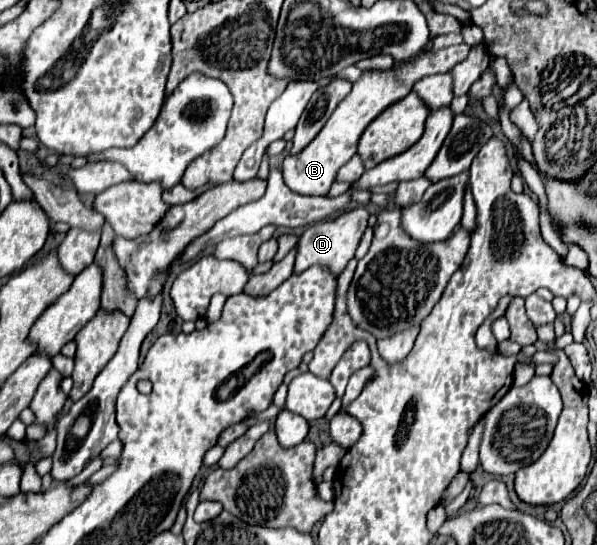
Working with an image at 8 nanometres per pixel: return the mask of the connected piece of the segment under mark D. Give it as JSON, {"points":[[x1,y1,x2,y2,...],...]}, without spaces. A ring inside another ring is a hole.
{"points":[[355,208,351,212,337,216,335,220,321,220,317,224,311,224,299,238,293,274,301,274,303,270,311,268,311,266,325,266,335,276,339,276,341,270,345,268,345,262,349,262,353,258,355,248,363,236,363,230,367,228,367,220,369,220,367,208]]}

